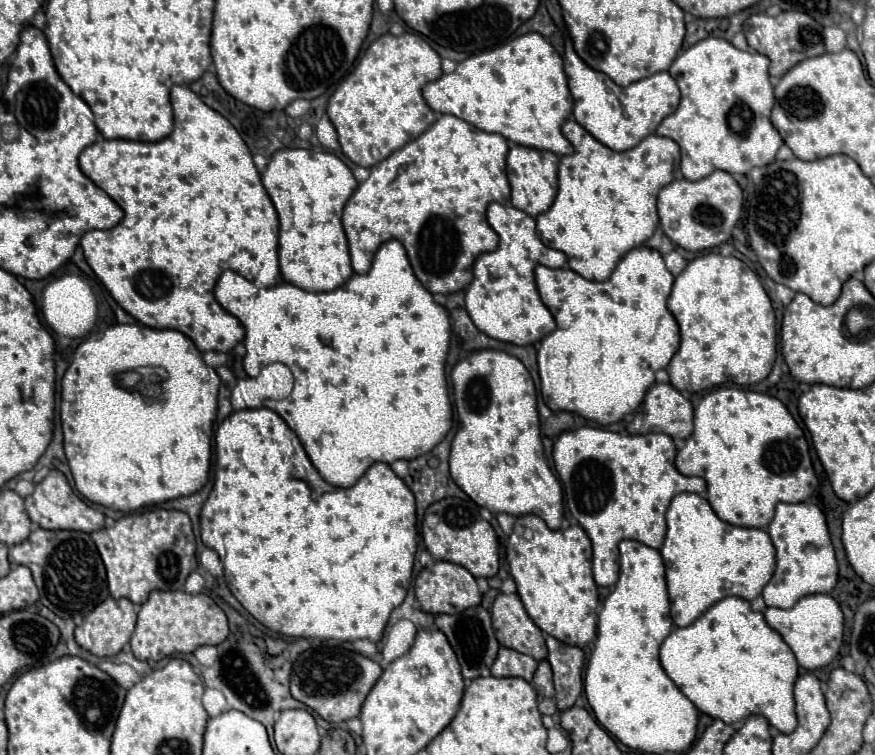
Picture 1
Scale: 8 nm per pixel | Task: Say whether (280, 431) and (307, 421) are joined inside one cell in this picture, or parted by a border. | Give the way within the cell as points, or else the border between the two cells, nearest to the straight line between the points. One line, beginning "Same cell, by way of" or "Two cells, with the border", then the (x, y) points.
Two cells, with the border (264, 406), (276, 411), (287, 422), (287, 425), (295, 431), (313, 467), (321, 475)

